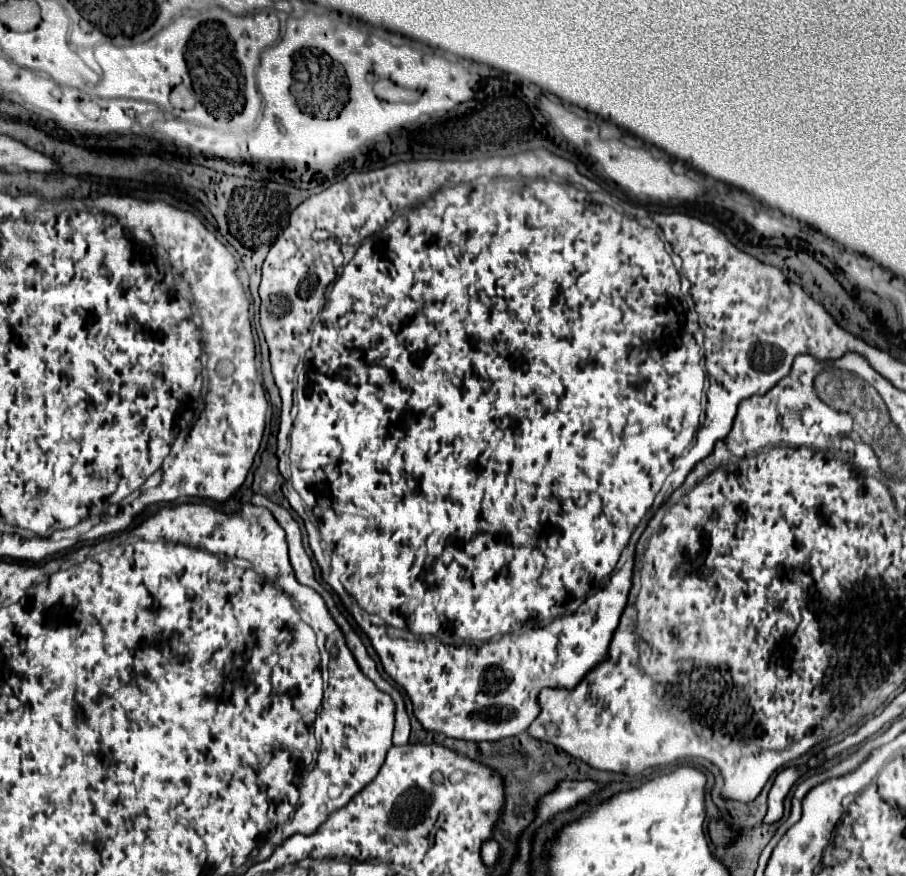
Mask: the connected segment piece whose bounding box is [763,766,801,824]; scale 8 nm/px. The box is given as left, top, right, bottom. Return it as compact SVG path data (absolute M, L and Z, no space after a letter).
M787 766L783 768L777 776L775 776L775 782L771 786L771 792L769 792L769 808L767 808L767 816L763 818L763 822L777 822L781 816L783 816L783 800L787 796L787 792L791 790L791 786L797 782L799 778L799 770L795 766Z

